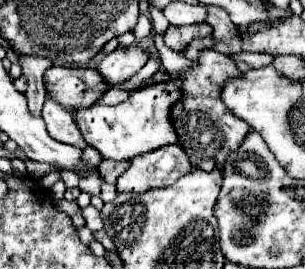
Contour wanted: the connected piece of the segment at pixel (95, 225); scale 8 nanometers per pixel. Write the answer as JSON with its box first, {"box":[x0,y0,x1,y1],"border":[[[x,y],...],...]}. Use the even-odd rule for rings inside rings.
{"box":[82,205,104,233],"border":[[[88,205],[86,209],[82,209],[82,215],[84,215],[84,219],[86,219],[86,227],[88,227],[92,233],[96,233],[96,231],[102,231],[104,223],[102,223],[100,211],[98,211],[96,207]]]}

